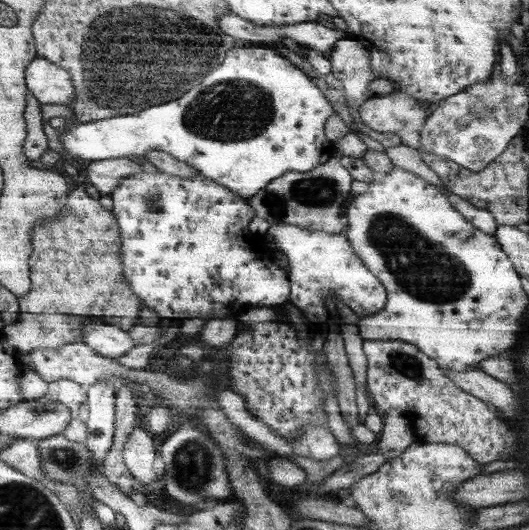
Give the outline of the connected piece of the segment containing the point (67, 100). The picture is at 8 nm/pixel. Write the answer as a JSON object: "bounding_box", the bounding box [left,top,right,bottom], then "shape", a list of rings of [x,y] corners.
{"bounding_box":[27,58,77,104],"shape":[[[37,58],[27,68],[27,86],[41,104],[73,104],[77,100],[77,88],[73,76],[59,64]]]}

